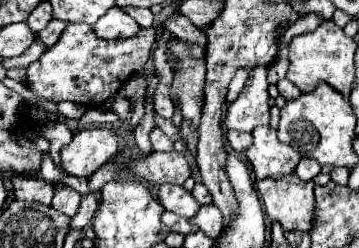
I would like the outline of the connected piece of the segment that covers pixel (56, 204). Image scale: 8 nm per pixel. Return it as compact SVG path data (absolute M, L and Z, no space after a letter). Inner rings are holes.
M57 187L51 207L55 211L61 211L61 213L73 217L77 213L77 209L79 209L79 201L81 201L81 197L79 197L79 193L75 189L71 189L71 187Z

